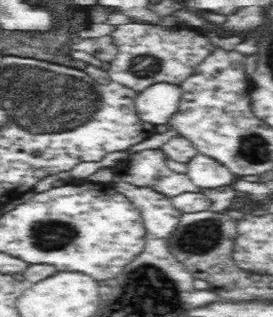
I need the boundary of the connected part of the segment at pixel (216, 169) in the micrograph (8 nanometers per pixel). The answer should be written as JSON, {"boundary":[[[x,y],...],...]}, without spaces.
{"boundary":[[[197,153],[195,157],[191,157],[186,164],[186,174],[198,188],[215,189],[215,187],[221,187],[221,185],[231,185],[237,179],[237,176],[223,164],[202,153]]]}

